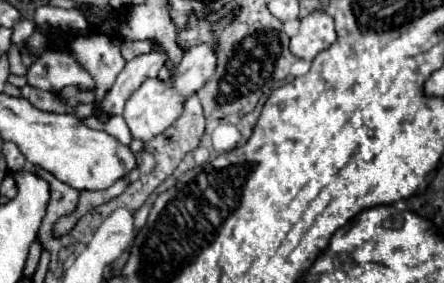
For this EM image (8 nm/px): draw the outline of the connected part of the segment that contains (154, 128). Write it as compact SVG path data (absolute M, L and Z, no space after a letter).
M191 46L181 64L177 66L173 78L161 82L157 78L149 78L141 84L139 90L133 92L133 96L127 100L125 104L125 122L131 130L133 138L139 138L143 142L149 142L151 138L159 136L161 132L165 132L181 114L185 100L195 94L215 72L215 52L211 46Z

